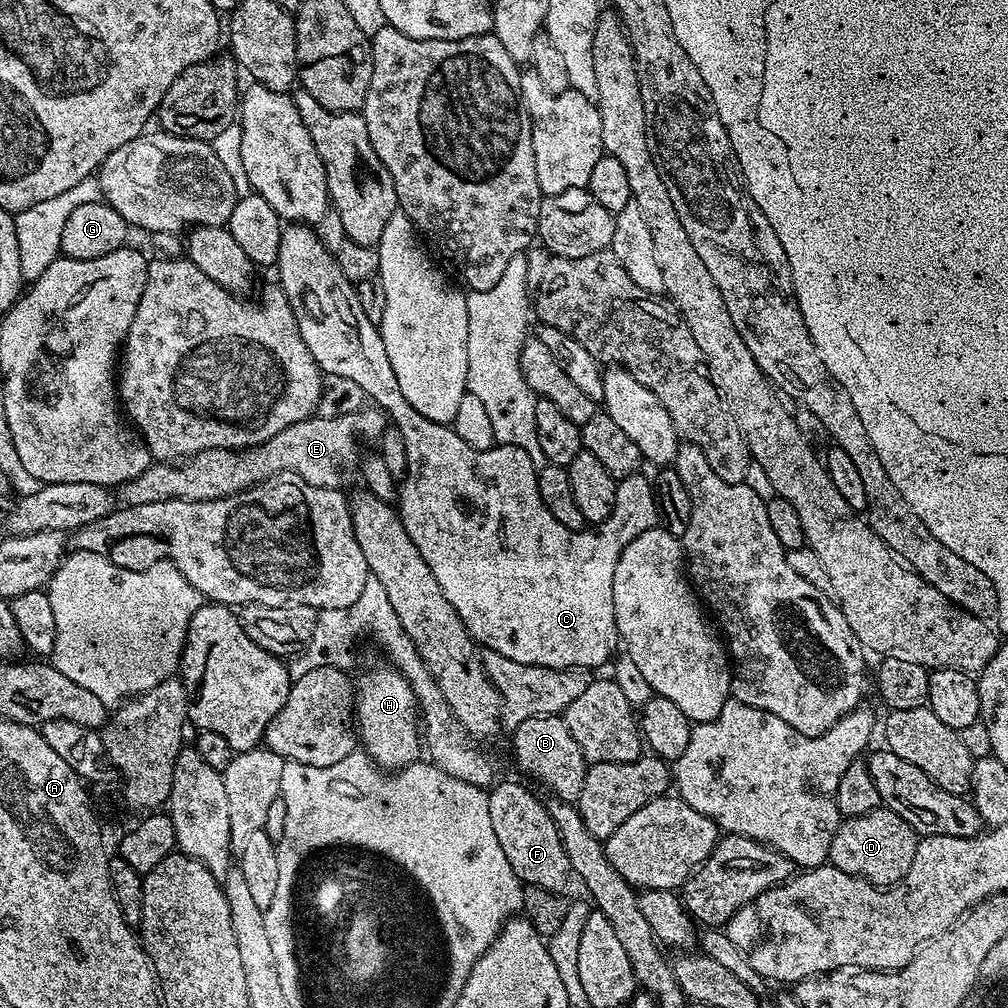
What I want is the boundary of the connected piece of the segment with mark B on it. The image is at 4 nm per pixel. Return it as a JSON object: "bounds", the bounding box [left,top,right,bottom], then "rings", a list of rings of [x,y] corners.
{"bounds":[510,716,586,802],"rings":[[[535,716],[526,718],[510,737],[516,764],[528,776],[549,788],[551,795],[574,802],[582,790],[586,761],[578,742],[570,734],[566,722],[560,716]]]}

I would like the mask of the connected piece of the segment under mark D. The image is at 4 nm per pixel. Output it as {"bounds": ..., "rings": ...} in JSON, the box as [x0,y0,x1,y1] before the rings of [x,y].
{"bounds":[828,806,918,890],"rings":[[[883,806],[876,808],[876,814],[849,816],[850,828],[841,823],[834,834],[834,846],[830,846],[828,855],[830,863],[851,876],[858,876],[869,884],[887,890],[899,885],[907,877],[910,866],[914,862],[914,854],[918,837],[916,831],[898,814],[894,814]]]}

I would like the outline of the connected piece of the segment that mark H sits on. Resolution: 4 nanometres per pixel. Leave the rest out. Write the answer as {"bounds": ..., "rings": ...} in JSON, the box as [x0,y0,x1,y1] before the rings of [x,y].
{"bounds":[356,666,422,770],"rings":[[[384,666],[358,678],[356,722],[368,755],[379,767],[399,770],[415,763],[422,752],[418,707],[409,682],[394,667]]]}

